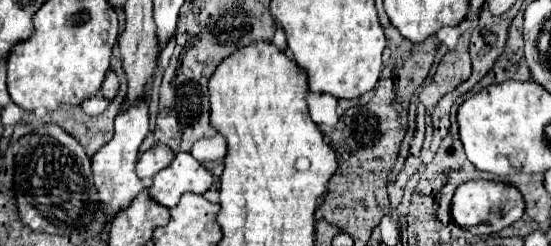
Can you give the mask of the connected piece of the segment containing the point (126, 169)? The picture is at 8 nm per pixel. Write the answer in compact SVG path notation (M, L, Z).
M136 104L132 106L132 110L126 110L124 114L120 112L114 120L116 124L116 132L114 138L102 146L94 158L92 158L92 166L94 166L94 186L98 188L98 202L102 206L102 210L106 210L106 222L112 222L116 218L116 214L120 210L124 210L126 206L130 206L130 202L144 190L144 182L136 176L134 168L138 162L138 148L142 144L142 140L148 134L148 104Z

